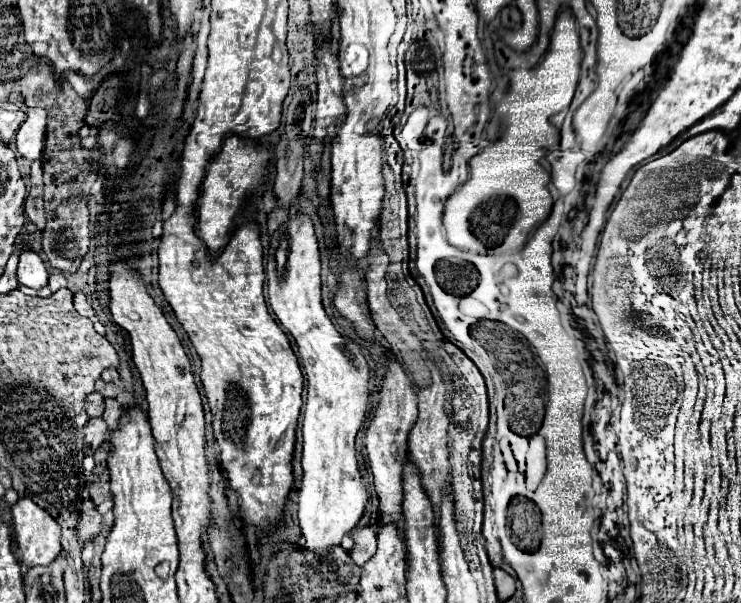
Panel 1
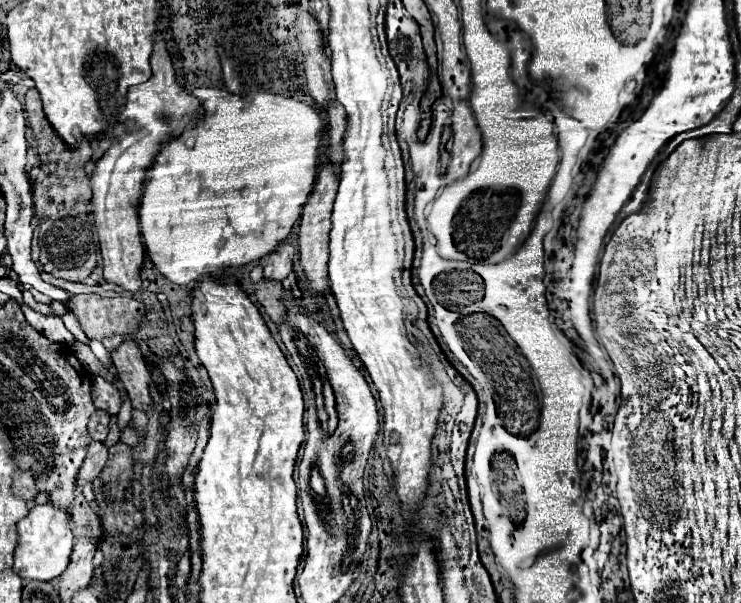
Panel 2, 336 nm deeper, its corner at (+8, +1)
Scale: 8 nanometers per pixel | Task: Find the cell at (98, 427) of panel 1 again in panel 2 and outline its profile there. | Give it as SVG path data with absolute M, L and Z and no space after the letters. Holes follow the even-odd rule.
M91 442L87 448L87 458L83 460L83 466L79 470L79 478L83 482L93 482L97 474L101 474L103 466L107 462L107 448L103 442Z

